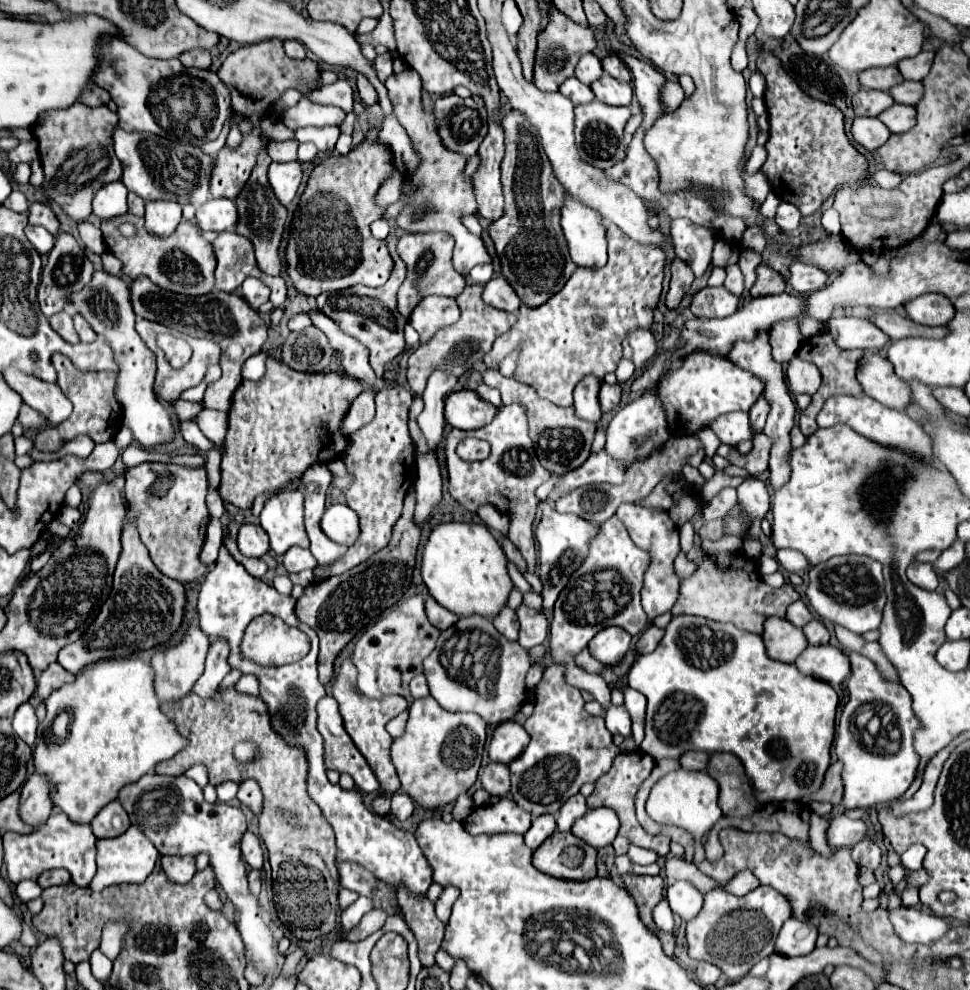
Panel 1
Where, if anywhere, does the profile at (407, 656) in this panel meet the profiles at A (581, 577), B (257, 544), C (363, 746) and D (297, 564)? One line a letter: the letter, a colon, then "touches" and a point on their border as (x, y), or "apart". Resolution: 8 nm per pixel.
A: apart
B: apart
C: touches (368, 696)
D: apart

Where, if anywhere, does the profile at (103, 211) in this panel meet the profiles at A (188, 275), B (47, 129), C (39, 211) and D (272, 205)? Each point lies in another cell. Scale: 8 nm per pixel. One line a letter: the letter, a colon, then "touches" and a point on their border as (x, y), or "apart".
A: touches (114, 217)
B: touches (98, 190)
C: apart
D: apart

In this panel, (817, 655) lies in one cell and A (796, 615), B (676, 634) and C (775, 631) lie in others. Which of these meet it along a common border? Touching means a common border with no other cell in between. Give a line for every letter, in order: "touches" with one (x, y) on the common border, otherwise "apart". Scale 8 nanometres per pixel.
A: apart
B: touches (814, 677)
C: touches (801, 653)

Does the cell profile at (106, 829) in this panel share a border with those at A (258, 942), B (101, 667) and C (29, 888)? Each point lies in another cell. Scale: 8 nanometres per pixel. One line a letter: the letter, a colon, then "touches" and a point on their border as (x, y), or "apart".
A: touches (125, 810)
B: touches (101, 809)
C: apart

